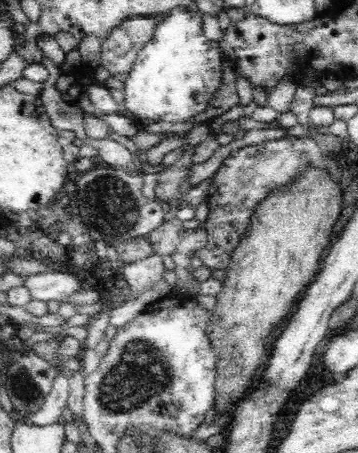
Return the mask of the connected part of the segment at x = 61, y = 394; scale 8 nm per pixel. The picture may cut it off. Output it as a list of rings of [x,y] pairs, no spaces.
[[[58,374],[53,381],[50,393],[44,397],[40,408],[34,416],[30,416],[26,422],[32,426],[50,425],[56,422],[64,422],[62,412],[67,406],[69,398],[69,378]]]

